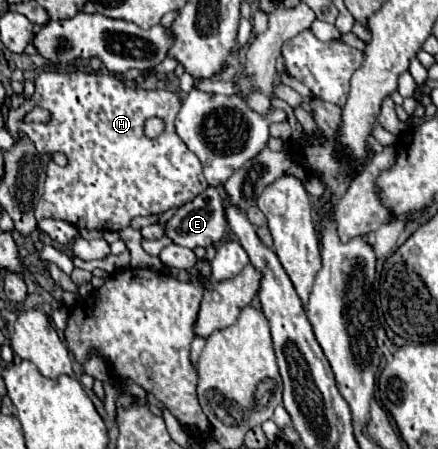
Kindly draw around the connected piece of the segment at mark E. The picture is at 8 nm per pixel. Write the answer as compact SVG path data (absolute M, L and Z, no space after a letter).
M208 186L164 224L164 236L190 250L218 244L226 232L224 204L218 188Z

